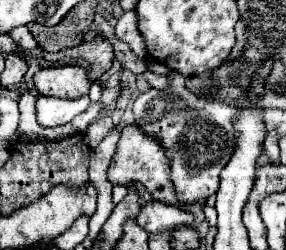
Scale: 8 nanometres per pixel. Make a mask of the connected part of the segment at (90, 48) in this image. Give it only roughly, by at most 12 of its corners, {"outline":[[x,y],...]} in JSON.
{"outline":[[104,36],[58,52],[48,60],[84,58],[90,82],[102,78],[114,62],[112,44]]}

